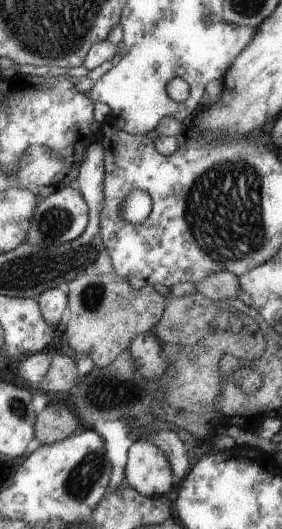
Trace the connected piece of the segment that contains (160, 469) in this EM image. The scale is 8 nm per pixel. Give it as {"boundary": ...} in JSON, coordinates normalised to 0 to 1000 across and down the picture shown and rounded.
{"boundary":[[[489,832],[461,843],[440,911],[525,941],[599,938],[617,900],[585,854],[532,832]]]}

